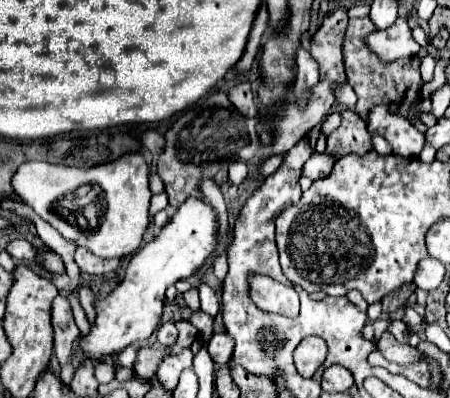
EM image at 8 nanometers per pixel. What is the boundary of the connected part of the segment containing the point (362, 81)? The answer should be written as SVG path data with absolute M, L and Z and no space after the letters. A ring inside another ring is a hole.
M363 17L363 19L351 19L347 33L345 33L345 45L343 45L345 69L347 69L349 85L355 89L355 93L359 97L357 113L363 121L367 121L369 111L375 105L387 105L391 109L391 113L399 113L399 111L403 111L403 101L407 99L407 115L409 115L409 109L415 109L421 101L421 87L423 87L421 75L419 75L421 57L411 55L411 57L397 59L393 63L381 61L379 55L373 53L365 43L365 37L369 33L373 33L373 29L377 31L373 21L369 17ZM399 105L401 105L401 109L399 109Z

